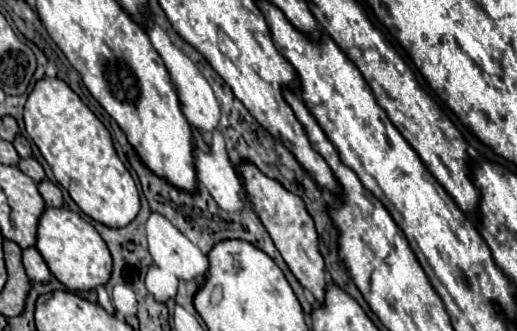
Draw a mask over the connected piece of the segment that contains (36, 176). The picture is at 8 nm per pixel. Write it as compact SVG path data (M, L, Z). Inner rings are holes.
M30 157L30 159L20 159L18 167L20 167L20 171L22 171L22 173L26 173L34 183L44 181L44 177L46 177L46 173L44 173L42 165L40 165L36 159L32 159L32 157Z

